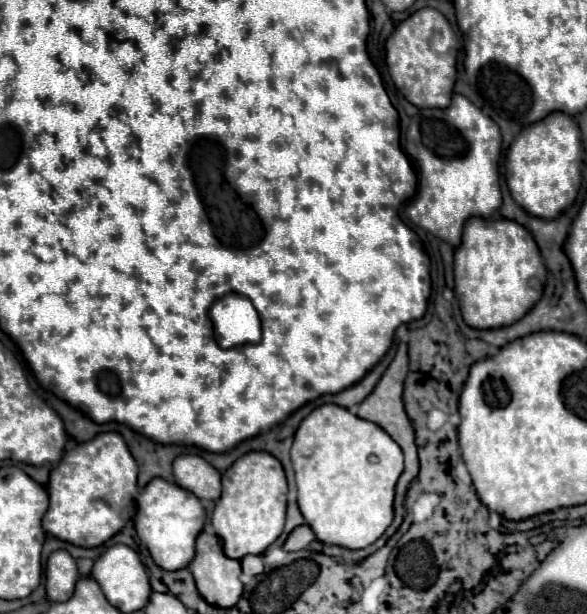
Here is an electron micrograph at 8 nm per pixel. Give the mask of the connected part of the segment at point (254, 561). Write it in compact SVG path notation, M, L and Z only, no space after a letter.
M249 554L249 556L245 556L245 558L241 560L241 566L243 566L243 572L245 572L245 574L251 574L251 576L263 572L263 560L261 560L261 556Z

